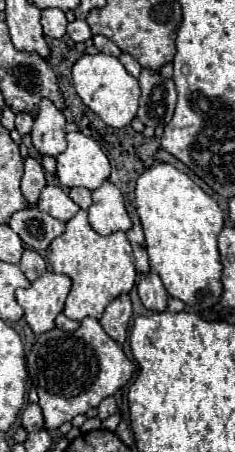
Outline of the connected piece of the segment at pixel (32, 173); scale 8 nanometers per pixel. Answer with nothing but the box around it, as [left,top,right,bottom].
[22,158,46,206]

